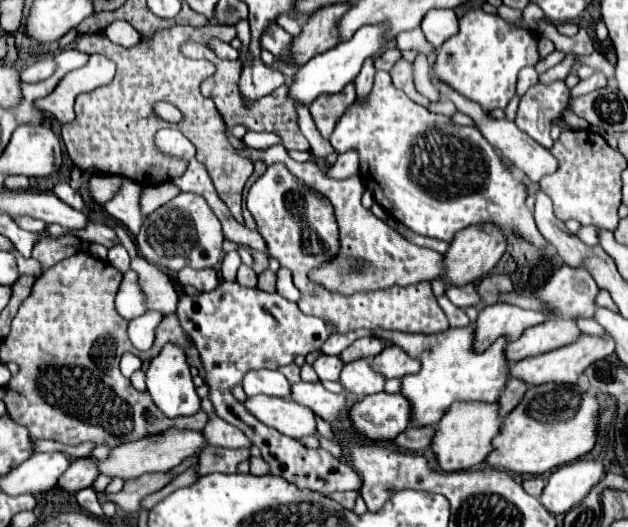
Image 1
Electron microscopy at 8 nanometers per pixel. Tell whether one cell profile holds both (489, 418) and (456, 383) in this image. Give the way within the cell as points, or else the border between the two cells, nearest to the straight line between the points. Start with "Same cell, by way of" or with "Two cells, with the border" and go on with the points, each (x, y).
Two cells, with the border (436, 425), (455, 402), (479, 401), (498, 403)

